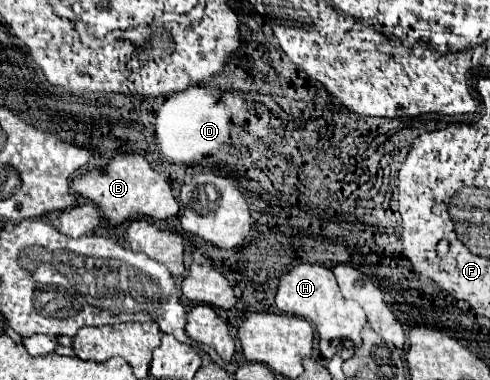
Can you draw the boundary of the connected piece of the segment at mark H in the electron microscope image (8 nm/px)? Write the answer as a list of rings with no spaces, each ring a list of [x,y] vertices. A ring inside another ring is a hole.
[[[298,265],[286,273],[278,285],[276,307],[284,313],[292,313],[310,321],[320,335],[320,353],[324,359],[332,359],[338,353],[342,359],[354,357],[354,351],[362,347],[362,329],[366,327],[366,313],[354,301],[342,297],[334,273],[324,265]]]

